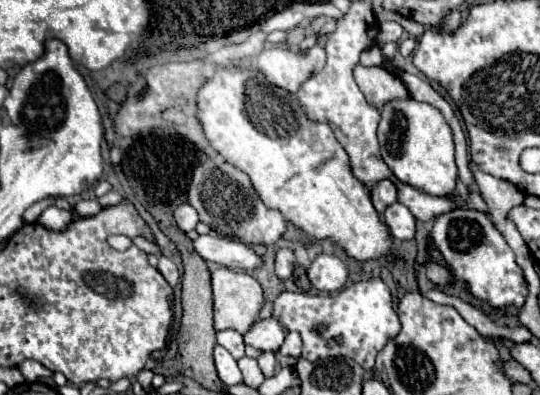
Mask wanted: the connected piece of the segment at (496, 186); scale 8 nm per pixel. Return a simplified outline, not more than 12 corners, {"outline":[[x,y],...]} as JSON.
{"outline":[[470,169],[500,233],[518,233],[506,217],[524,193],[510,181]]}

